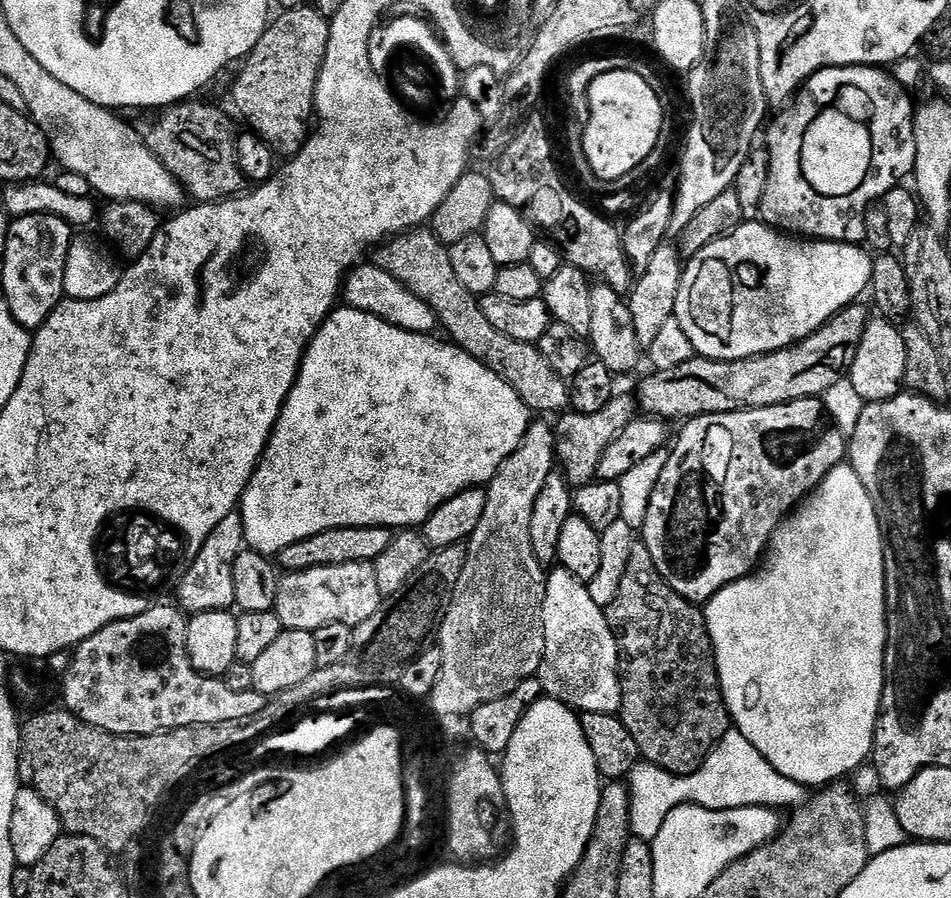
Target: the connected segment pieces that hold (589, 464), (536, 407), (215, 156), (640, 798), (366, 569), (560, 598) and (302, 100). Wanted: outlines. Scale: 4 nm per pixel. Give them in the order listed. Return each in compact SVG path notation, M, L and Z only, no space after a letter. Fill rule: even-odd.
M613 394L606 406L594 414L568 410L557 419L560 421L555 421L556 464L569 486L575 490L596 479L598 462L602 460L602 454L606 454L606 446L610 446L610 442L614 442L614 438L618 438L618 434L622 434L622 430L626 430L637 416L638 405L631 395Z
M421 226L419 228L413 228L411 232L404 232L401 236L393 236L391 240L387 241L383 246L377 247L374 252L374 263L378 265L382 270L386 270L386 274L390 274L394 278L398 278L398 282L402 282L402 286L406 286L406 290L410 290L410 294L418 294L418 298L422 298L422 302L426 302L426 306L430 306L430 310L434 310L439 327L445 328L448 331L447 339L456 347L460 348L466 354L470 354L474 358L478 358L478 362L482 362L482 366L486 366L490 370L494 370L494 374L498 374L498 378L502 378L509 386L514 390L514 394L518 398L522 398L522 402L528 407L529 413L532 414L548 414L544 412L556 412L560 414L569 407L569 381L562 379L558 374L554 374L554 370L551 369L550 364L546 362L546 358L542 358L539 347L535 344L527 344L526 342L518 342L517 340L511 340L506 338L506 334L501 334L500 331L494 330L494 326L490 326L490 321L486 319L486 314L482 314L480 309L480 301L477 297L470 294L470 290L466 290L466 286L462 286L462 282L458 282L458 278L454 275L454 265L450 262L450 254L448 253L448 245L443 244L433 232L427 227Z
M181 102L165 111L164 116L146 137L149 151L160 160L166 170L184 188L193 201L214 204L233 199L245 191L244 175L238 170L234 132L228 129L228 120L208 104Z
M730 730L716 743L716 749L706 762L689 776L675 776L673 772L641 762L626 777L630 794L630 826L637 840L651 841L658 834L662 822L678 806L698 804L702 808L726 810L727 808L776 808L776 783L774 766L741 732Z
M374 563L339 564L314 570L284 572L278 582L275 612L285 629L306 630L314 633L330 622L357 625L366 622L381 602L378 582L374 579Z
M553 567L547 573L544 585L546 594L542 606L542 618L544 619L546 650L538 673L538 679L544 687L544 696L562 702L567 708L577 713L619 713L622 702L619 673L620 648L616 645L616 635L612 633L612 627L608 625L605 609L600 608L598 602L594 602L594 598L590 598L587 583L579 580L574 574L570 574L565 568Z
M312 6L289 8L279 14L281 16L269 23L252 53L243 61L244 69L232 84L232 104L236 107L237 114L252 127L249 129L262 142L269 144L273 152L281 157L291 158L304 147L304 142L310 135L316 106L316 83L320 77L322 62L326 58L326 46L330 42L330 20Z

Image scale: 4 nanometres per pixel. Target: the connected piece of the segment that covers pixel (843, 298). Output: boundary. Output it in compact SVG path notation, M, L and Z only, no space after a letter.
M744 222L735 228L730 235L710 242L706 250L702 250L693 260L687 261L682 286L678 286L678 302L674 319L686 330L686 338L690 338L692 351L697 357L705 360L741 360L751 356L764 356L767 352L777 352L797 344L810 334L817 332L832 316L848 308L861 299L860 295L869 291L872 282L873 257L859 244L833 244L831 240L814 240L811 238L793 238L777 229L769 228L763 222Z

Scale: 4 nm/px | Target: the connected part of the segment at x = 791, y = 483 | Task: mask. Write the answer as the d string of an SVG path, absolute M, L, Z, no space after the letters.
M820 398L795 400L789 404L765 408L748 408L745 412L727 412L726 414L715 412L709 416L694 416L681 428L684 429L681 430L676 445L674 445L674 440L668 452L666 470L662 470L662 478L658 478L658 486L654 486L654 494L650 494L650 508L646 510L642 542L646 550L650 550L650 558L654 558L654 566L658 566L658 574L661 578L682 598L686 598L697 606L704 606L723 588L749 575L759 565L774 530L783 522L784 517L789 515L808 493L814 491L824 481L826 474L830 474L834 466L845 463L846 436L845 433L839 432L836 425L828 419L828 414L824 411L824 401Z

